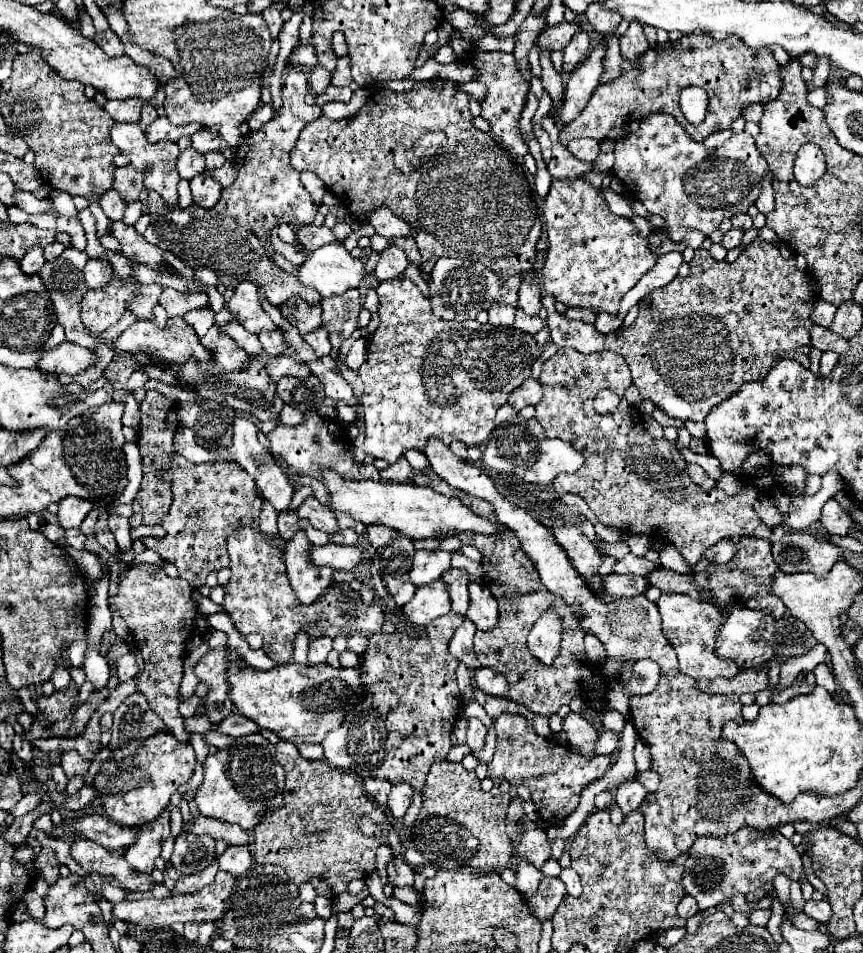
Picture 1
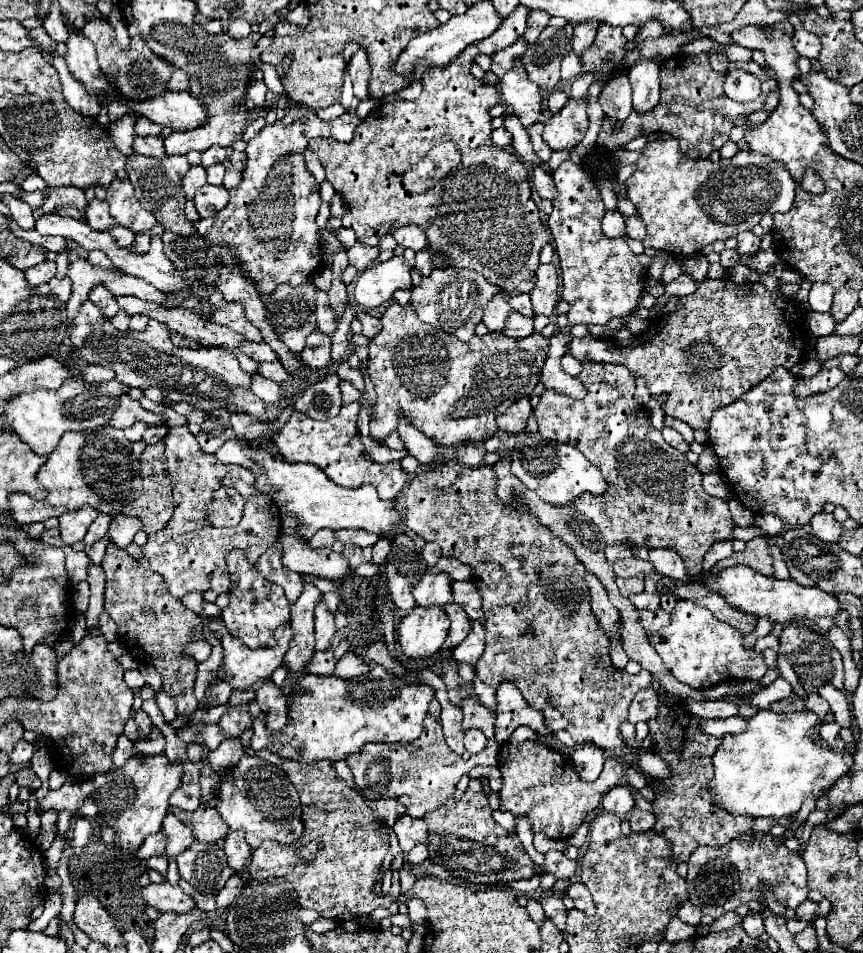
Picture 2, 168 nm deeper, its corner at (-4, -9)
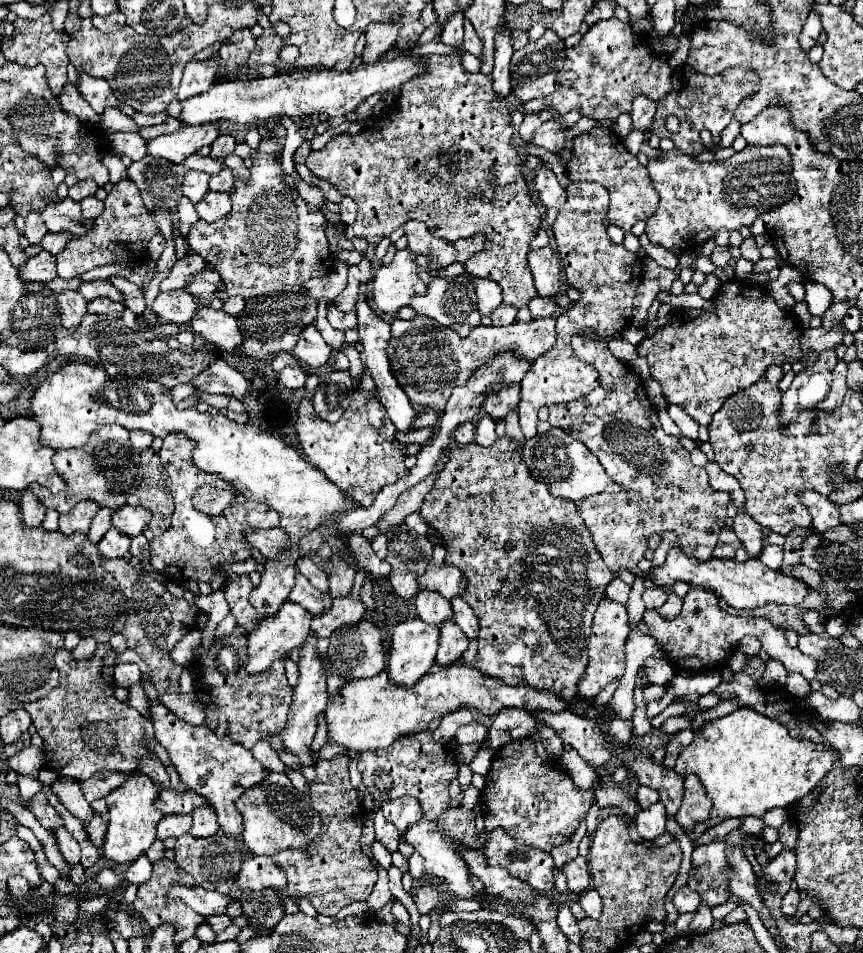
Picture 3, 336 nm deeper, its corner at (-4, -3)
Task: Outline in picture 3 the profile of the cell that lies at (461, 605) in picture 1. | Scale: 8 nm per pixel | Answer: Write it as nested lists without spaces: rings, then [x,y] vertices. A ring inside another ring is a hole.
[[[444,622],[444,628],[440,628],[440,642],[438,642],[438,656],[436,664],[446,666],[462,658],[462,654],[468,650],[468,638],[464,632],[456,626],[456,622]]]

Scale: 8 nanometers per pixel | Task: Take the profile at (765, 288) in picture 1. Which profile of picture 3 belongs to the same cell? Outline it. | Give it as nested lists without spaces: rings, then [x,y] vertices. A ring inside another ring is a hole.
[[[728,280],[720,286],[716,298],[712,300],[714,312],[708,310],[682,310],[674,314],[674,320],[658,330],[654,336],[644,338],[638,346],[638,354],[648,360],[650,374],[660,382],[664,396],[670,404],[678,404],[690,414],[698,424],[708,426],[712,416],[722,408],[724,400],[748,386],[752,386],[768,366],[798,362],[800,352],[800,336],[802,328],[790,310],[780,310],[772,296],[766,296],[764,290],[756,288],[748,280]]]

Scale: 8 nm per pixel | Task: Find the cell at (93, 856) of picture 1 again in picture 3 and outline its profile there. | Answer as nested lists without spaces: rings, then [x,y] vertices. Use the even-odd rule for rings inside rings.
[[[174,886],[170,890],[170,898],[180,898],[186,902],[192,910],[196,910],[202,916],[212,916],[212,914],[226,914],[226,908],[234,900],[230,894],[222,896],[212,890],[204,890],[200,886],[186,888],[186,886]]]

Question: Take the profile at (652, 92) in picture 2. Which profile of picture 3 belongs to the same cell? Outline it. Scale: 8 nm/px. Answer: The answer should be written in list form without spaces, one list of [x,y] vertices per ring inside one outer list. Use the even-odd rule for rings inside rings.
[[[636,98],[632,108],[632,124],[640,132],[648,132],[656,114],[656,102],[648,102],[648,98]]]

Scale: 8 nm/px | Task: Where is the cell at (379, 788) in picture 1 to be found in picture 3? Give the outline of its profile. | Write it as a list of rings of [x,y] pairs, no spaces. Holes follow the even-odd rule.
[[[404,796],[392,802],[382,802],[382,812],[384,812],[384,818],[390,824],[394,824],[400,832],[408,830],[412,824],[424,818],[424,810],[420,802],[416,802],[416,798],[412,796]]]

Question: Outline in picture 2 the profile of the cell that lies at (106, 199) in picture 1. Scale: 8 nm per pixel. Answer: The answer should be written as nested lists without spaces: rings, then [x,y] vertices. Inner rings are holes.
[[[94,198],[88,204],[88,212],[86,212],[86,222],[94,228],[94,230],[108,230],[112,226],[116,226],[116,218],[110,216],[108,212],[108,202],[106,200],[98,200]]]

